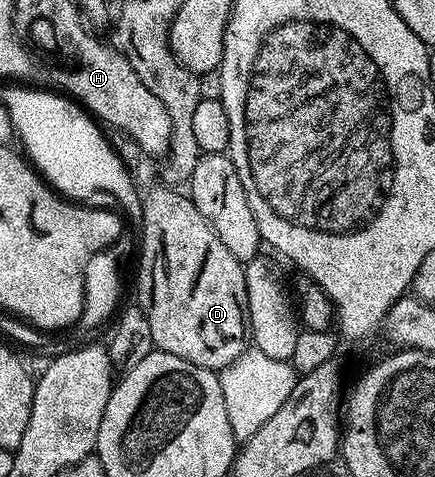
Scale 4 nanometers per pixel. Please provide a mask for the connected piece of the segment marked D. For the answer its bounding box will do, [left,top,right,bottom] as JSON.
[135,183,246,369]

